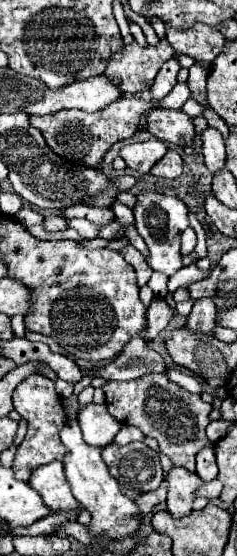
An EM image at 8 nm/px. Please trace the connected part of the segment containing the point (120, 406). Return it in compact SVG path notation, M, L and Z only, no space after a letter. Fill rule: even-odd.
M149 373L131 381L109 381L103 385L103 391L107 397L107 409L117 421L141 427L145 435L157 439L161 453L165 453L175 465L195 473L195 453L209 443L205 435L209 411L213 409L209 403L203 403L199 395L171 383L163 373Z

